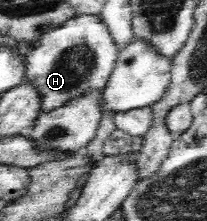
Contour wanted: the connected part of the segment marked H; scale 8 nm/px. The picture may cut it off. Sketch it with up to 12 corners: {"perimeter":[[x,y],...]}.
{"perimeter":[[98,16],[29,44],[43,113],[101,92],[119,53]]}

